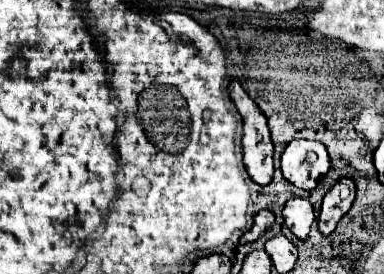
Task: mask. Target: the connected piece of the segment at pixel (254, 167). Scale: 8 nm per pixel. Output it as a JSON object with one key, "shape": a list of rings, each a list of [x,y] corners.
{"shape":[[[259,106],[243,114],[243,164],[253,182],[265,186],[273,180],[273,142]]]}

